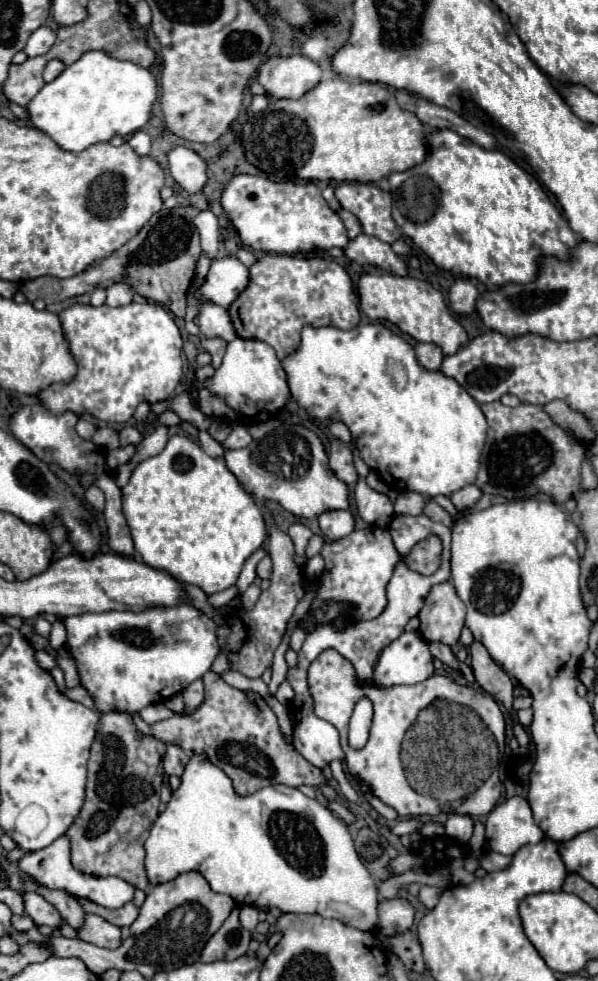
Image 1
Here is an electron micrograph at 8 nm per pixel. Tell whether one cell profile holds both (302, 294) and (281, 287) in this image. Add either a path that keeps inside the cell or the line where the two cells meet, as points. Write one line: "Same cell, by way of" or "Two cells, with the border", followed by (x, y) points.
Same cell, by way of (290, 293)

